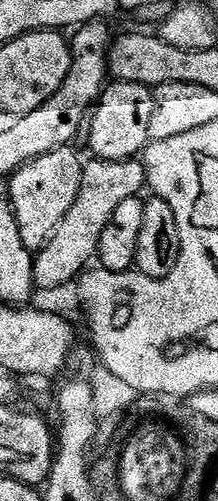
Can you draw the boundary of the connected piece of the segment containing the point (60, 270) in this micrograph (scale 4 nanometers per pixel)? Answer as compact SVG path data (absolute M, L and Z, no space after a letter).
M88 158L83 165L81 189L77 193L77 201L73 201L73 209L65 213L53 237L34 256L36 288L40 292L55 291L66 283L74 284L98 256L101 233L105 233L105 225L109 225L113 212L124 201L136 198L140 194L139 190L146 187L147 174L138 158L125 161Z

